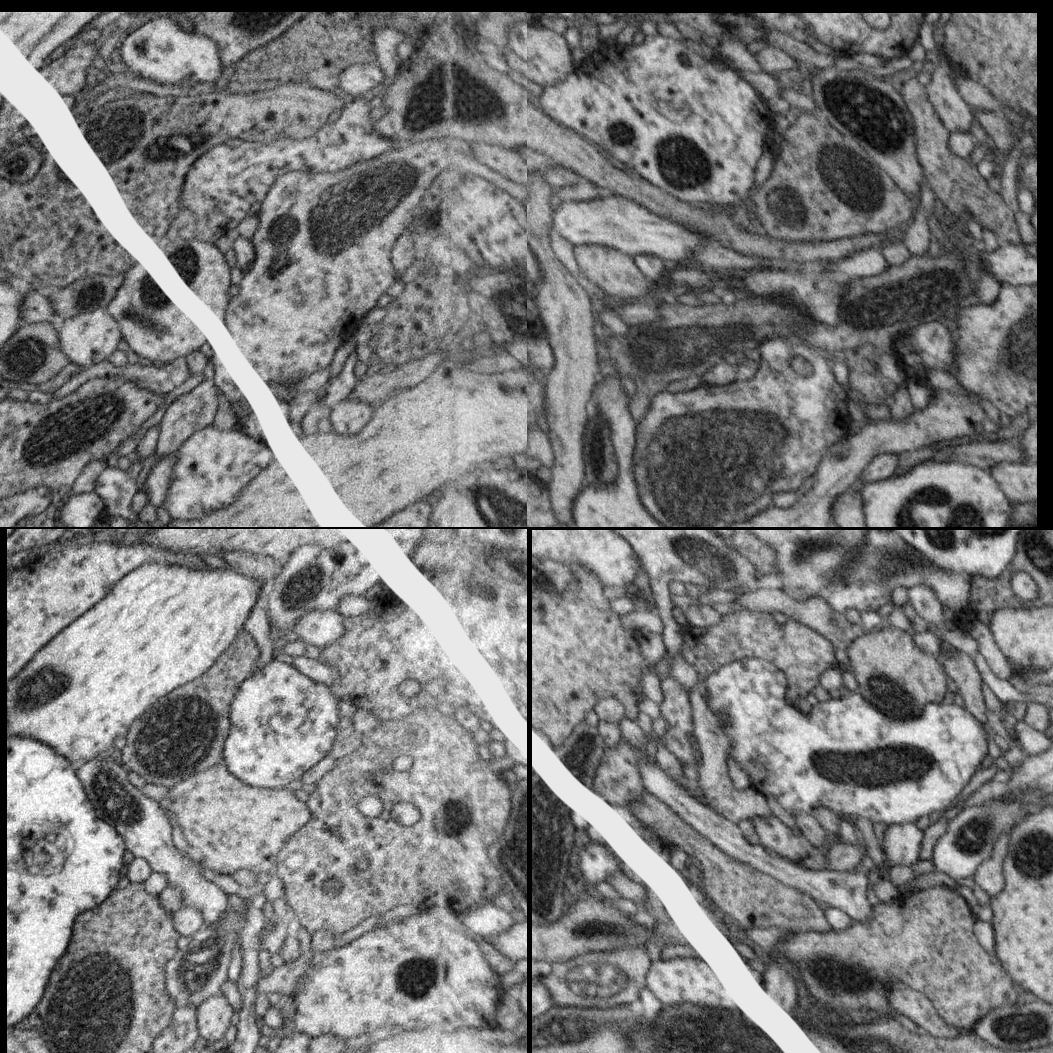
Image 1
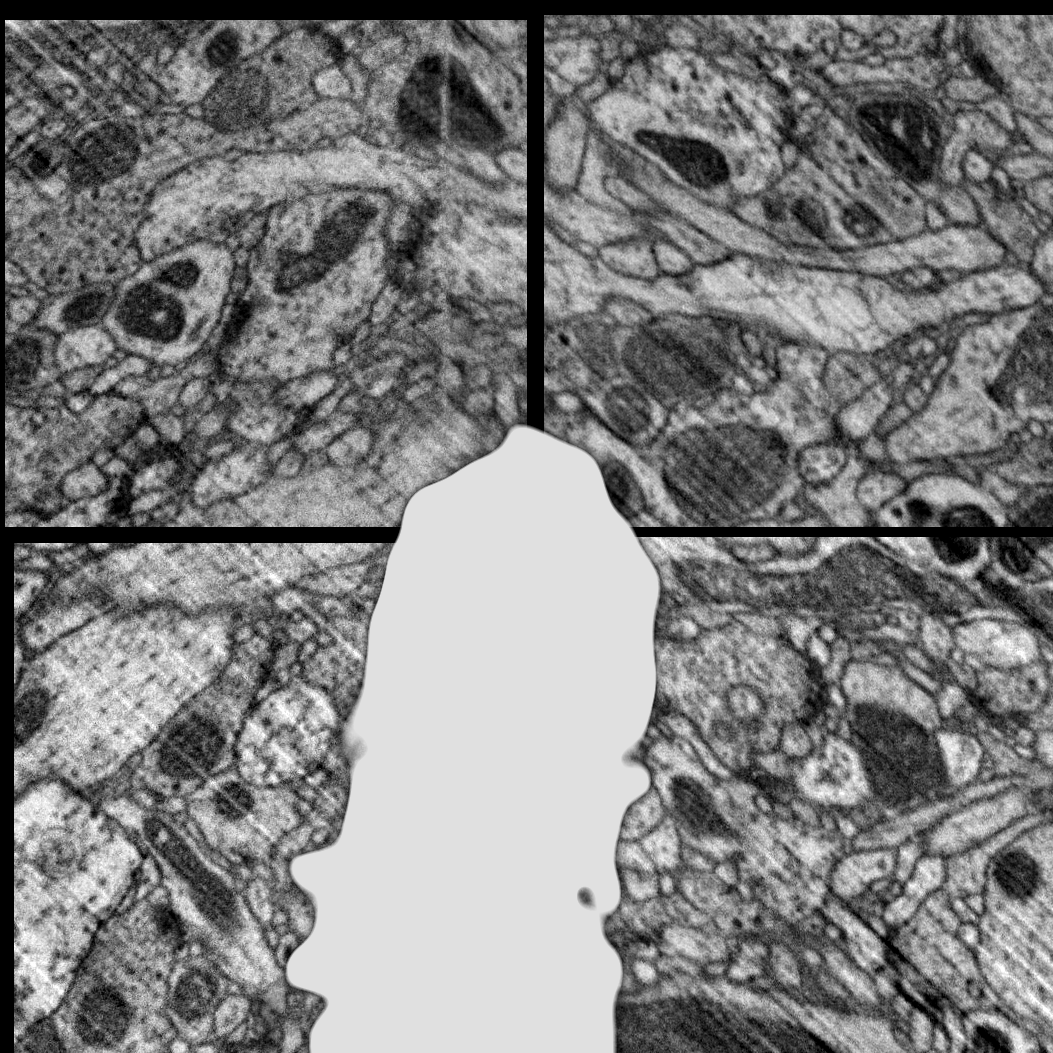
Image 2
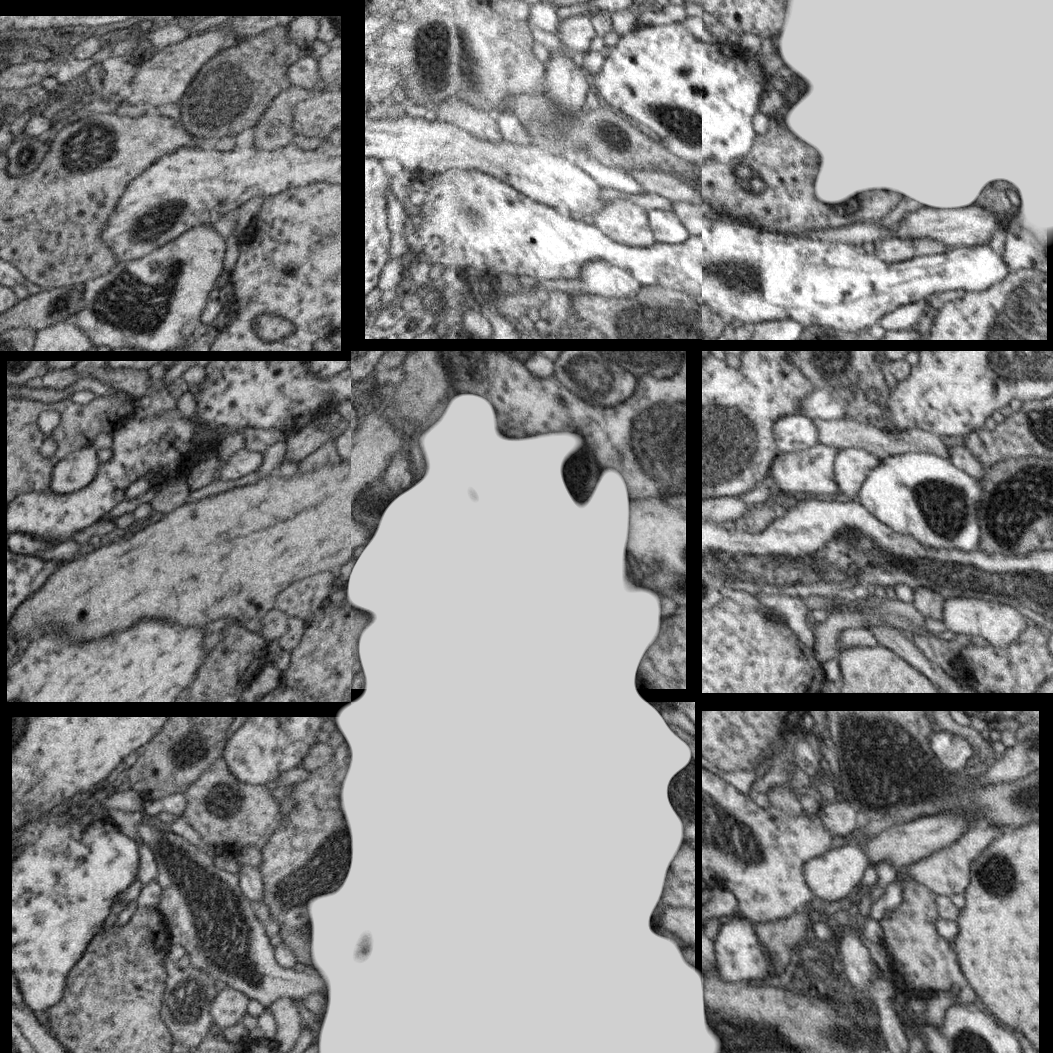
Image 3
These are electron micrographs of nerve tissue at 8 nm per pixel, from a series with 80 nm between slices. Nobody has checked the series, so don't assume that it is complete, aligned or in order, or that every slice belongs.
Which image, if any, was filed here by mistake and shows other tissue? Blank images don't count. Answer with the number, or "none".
none

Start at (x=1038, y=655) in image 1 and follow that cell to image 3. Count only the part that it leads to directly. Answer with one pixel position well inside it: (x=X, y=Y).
(x=1002, y=625)

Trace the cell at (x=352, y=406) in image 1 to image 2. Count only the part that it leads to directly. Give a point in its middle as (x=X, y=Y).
(x=348, y=451)

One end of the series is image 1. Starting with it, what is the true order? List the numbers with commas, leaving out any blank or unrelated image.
1, 2, 3

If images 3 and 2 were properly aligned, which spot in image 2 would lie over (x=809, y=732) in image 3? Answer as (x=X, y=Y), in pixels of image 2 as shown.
(x=825, y=733)

